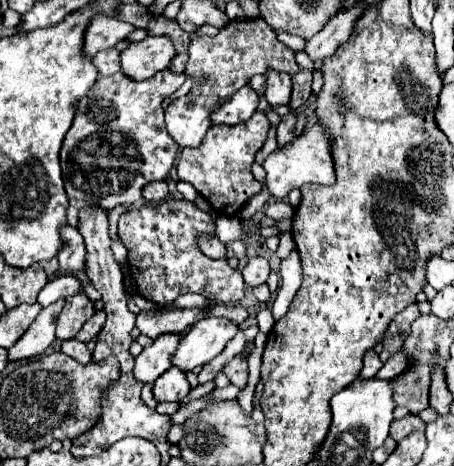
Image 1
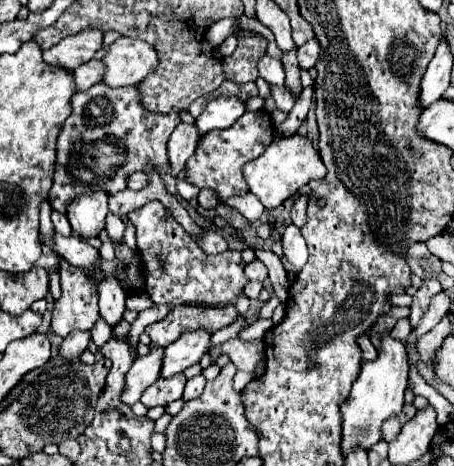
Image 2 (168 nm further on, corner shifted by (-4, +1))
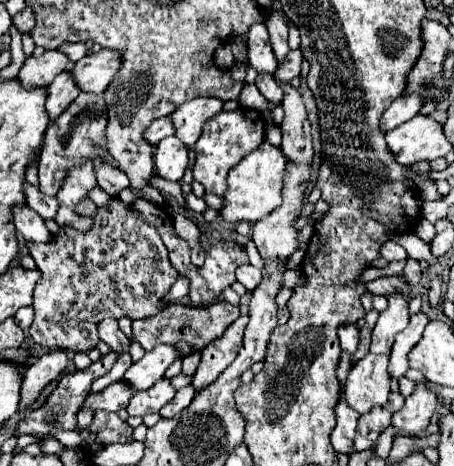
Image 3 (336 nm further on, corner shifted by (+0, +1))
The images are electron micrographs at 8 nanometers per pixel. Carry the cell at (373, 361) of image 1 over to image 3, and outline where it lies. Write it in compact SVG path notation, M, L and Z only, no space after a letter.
M351 323L351 325L341 327L337 333L339 333L341 347L345 347L345 351L349 355L353 355L357 351L357 343L359 343L359 327L355 323Z

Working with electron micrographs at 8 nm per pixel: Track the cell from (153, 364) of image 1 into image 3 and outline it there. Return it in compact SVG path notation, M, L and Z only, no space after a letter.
M117 381L117 383L113 383L113 385L109 385L105 391L101 391L101 393L91 393L87 399L85 399L85 403L81 405L81 409L91 409L91 411L99 411L99 409L103 409L103 411L119 411L119 409L125 409L127 407L127 401L131 399L131 395L133 395L135 391L131 391L131 387L127 385L127 383L121 383L121 381Z

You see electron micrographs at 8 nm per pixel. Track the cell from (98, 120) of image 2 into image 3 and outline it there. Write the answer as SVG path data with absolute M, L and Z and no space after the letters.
M81 93L69 109L65 109L55 123L49 125L45 131L45 141L41 149L41 159L39 159L39 191L45 195L57 195L65 171L73 165L77 165L83 157L95 159L95 145L101 149L107 149L105 145L105 101L103 95L93 95L93 93Z

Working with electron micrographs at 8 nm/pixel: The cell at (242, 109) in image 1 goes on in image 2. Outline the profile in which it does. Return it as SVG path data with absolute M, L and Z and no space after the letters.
M215 97L205 111L197 117L197 127L201 135L213 131L213 129L227 129L231 127L243 113L245 113L245 101L233 99L233 97Z

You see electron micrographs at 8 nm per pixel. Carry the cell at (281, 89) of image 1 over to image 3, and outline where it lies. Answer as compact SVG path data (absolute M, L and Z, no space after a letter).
M255 23L249 29L247 45L249 45L249 65L257 73L273 73L277 69L277 59L269 43L269 33L265 23Z

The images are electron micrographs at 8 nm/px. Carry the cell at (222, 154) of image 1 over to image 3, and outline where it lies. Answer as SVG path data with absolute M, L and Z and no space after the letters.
M235 109L235 111L221 111L221 115L215 115L205 123L203 133L199 141L195 143L195 167L193 167L193 179L199 181L205 191L223 195L227 189L227 173L231 167L235 167L245 155L255 151L265 137L265 119L259 111L253 109Z

